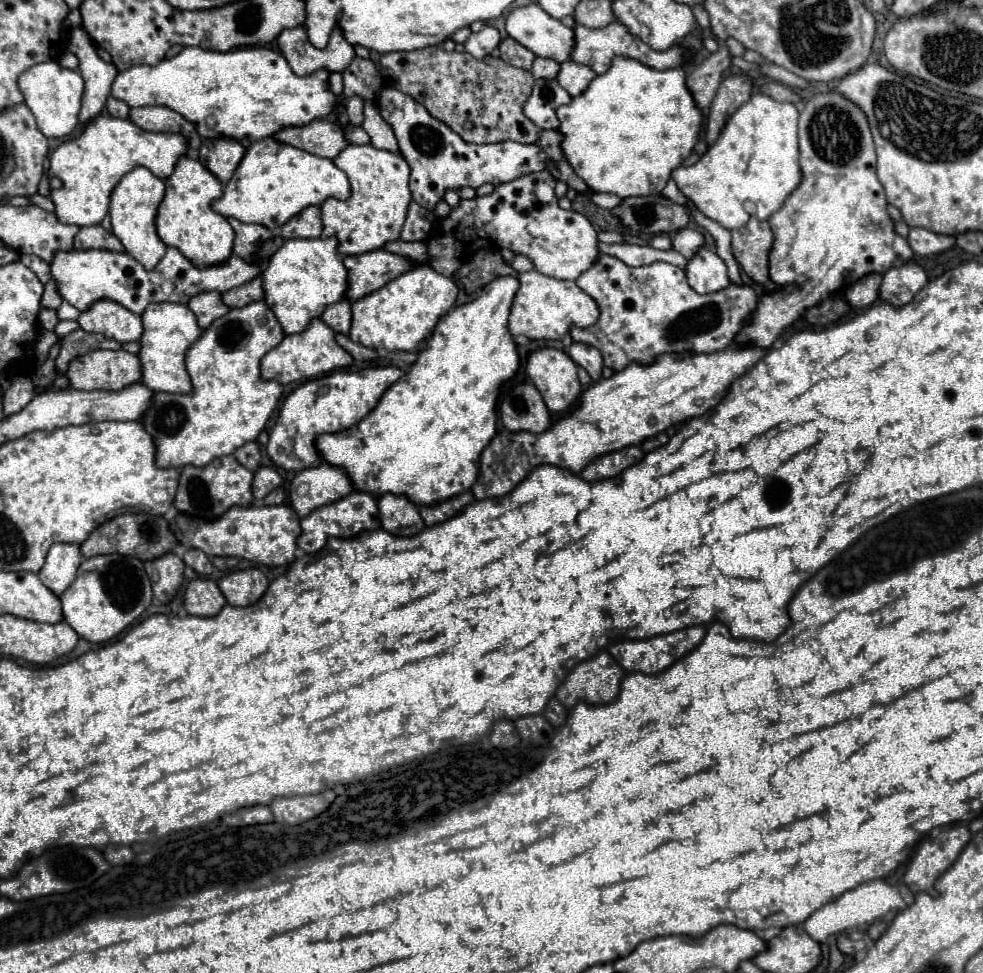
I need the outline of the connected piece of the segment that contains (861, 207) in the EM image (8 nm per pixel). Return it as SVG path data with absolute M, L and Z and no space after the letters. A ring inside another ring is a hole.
M831 91L811 97L799 115L799 153L803 179L797 189L785 199L783 207L767 219L775 237L769 251L769 279L775 283L775 291L765 291L759 297L757 309L733 339L737 347L749 345L771 349L771 345L799 317L803 317L807 309L817 307L827 297L839 293L843 289L843 283L853 285L869 273L883 275L891 267L903 267L913 257L909 243L895 233L893 221L887 215L885 193L875 175L873 137L867 117L855 103ZM789 285L793 289L785 291L785 287Z

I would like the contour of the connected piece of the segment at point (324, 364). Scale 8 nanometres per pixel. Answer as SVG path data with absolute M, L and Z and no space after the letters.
M313 319L303 333L285 335L283 341L261 359L259 369L261 369L263 381L271 379L281 385L287 385L293 381L305 381L305 379L347 367L349 363L351 363L351 355L335 343L335 331L331 327L327 327L321 319Z

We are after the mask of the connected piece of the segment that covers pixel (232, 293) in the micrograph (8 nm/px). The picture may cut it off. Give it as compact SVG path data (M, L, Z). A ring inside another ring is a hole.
M261 277L241 285L241 287L235 287L235 289L229 289L225 291L223 295L223 303L227 307L243 307L243 305L249 305L251 301L261 301L263 299L263 287L261 287Z

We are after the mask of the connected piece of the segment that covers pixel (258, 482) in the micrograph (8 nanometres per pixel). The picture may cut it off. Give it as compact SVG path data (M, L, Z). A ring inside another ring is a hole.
M259 467L255 471L255 477L253 477L253 497L255 497L255 501L261 503L263 497L269 491L273 491L275 487L281 485L281 481L283 479L279 477L279 473L275 469L271 469L271 467Z

